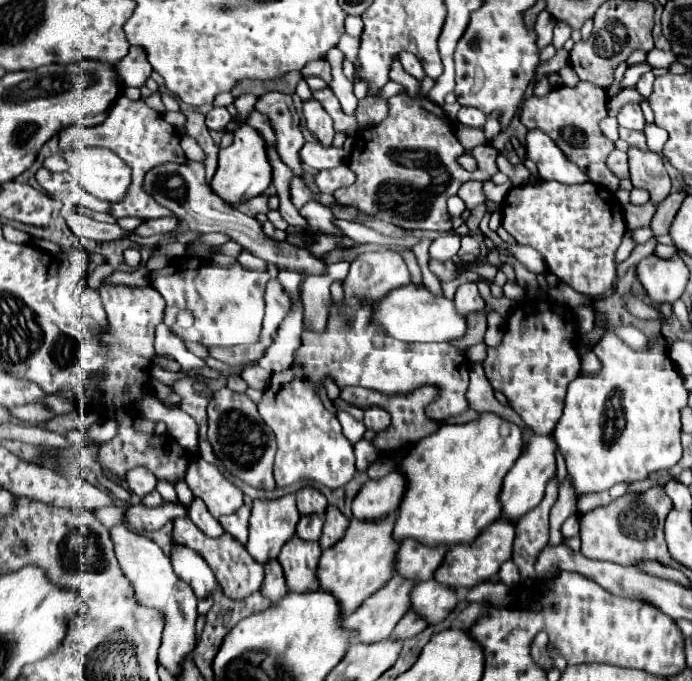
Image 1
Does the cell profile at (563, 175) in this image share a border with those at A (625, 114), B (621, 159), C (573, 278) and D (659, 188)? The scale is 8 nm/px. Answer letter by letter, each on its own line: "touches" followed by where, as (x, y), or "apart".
A: apart
B: apart
C: touches (564, 183)
D: apart

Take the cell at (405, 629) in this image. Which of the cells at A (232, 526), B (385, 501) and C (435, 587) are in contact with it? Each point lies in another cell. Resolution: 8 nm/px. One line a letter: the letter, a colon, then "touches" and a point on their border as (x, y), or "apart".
A: apart
B: apart
C: touches (420, 615)

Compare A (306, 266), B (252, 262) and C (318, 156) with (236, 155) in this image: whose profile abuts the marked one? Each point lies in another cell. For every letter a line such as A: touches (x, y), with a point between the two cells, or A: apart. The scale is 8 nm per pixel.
A: touches (218, 195)
B: apart
C: apart

